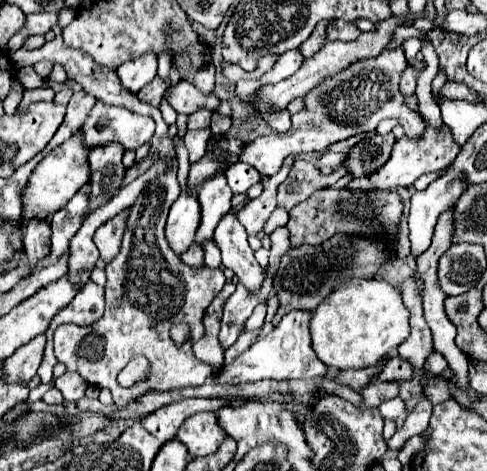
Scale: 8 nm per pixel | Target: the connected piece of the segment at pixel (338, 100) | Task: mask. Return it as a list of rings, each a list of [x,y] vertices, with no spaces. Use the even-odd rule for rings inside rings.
[[[398,46],[394,50],[382,52],[376,58],[356,62],[348,70],[340,72],[336,78],[328,78],[324,86],[312,90],[304,98],[306,106],[302,112],[292,114],[292,128],[286,134],[274,134],[270,138],[262,136],[252,142],[246,142],[238,160],[252,164],[260,174],[272,176],[280,170],[288,154],[298,152],[324,152],[330,144],[354,136],[358,132],[370,132],[378,126],[380,120],[394,118],[404,128],[408,136],[420,136],[424,132],[424,120],[418,112],[410,110],[404,102],[404,96],[398,90],[400,74],[406,68],[404,50]]]

